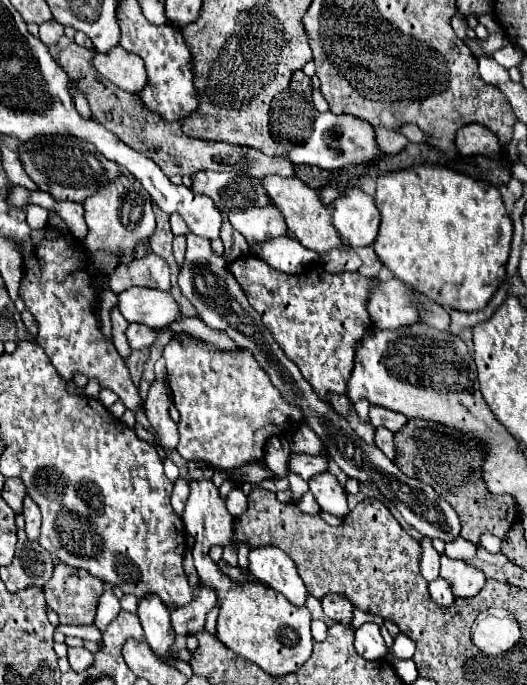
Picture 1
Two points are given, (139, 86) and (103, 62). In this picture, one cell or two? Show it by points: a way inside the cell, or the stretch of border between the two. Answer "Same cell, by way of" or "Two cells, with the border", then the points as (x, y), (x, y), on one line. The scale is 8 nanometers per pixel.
Same cell, by way of (120, 77)

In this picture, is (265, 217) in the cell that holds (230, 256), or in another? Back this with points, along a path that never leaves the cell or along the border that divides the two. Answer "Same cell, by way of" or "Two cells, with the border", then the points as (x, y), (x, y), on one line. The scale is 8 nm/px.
Two cells, with the border (226, 219), (231, 223), (231, 226), (235, 230), (238, 230), (243, 235), (243, 238), (245, 238), (247, 244), (249, 244), (251, 248)

